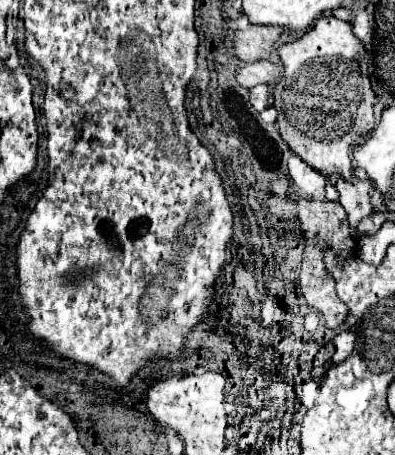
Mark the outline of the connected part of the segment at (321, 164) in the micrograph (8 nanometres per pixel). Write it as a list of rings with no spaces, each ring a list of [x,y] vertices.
[[[320,16],[314,26],[300,36],[278,48],[278,56],[284,64],[284,76],[274,86],[274,108],[278,112],[276,124],[280,128],[282,140],[312,168],[322,174],[352,178],[352,148],[362,144],[370,130],[374,128],[374,102],[376,94],[370,86],[370,76],[366,66],[358,66],[358,58],[364,56],[364,44],[352,34],[352,26],[334,16]]]

